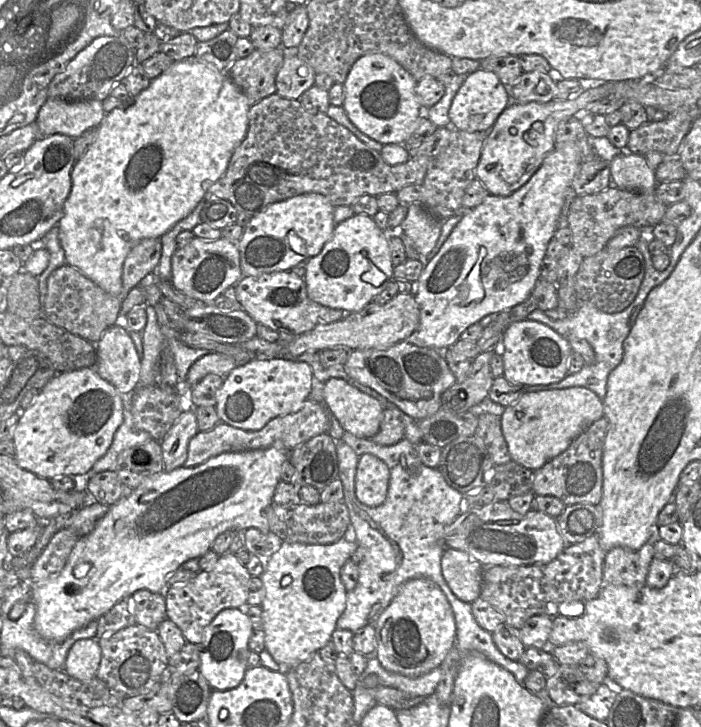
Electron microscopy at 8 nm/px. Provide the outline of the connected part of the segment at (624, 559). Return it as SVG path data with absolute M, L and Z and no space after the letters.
M656 532L640 549L613 547L605 553L603 566L604 584L641 587L646 585L646 578L654 558L653 544L659 539Z

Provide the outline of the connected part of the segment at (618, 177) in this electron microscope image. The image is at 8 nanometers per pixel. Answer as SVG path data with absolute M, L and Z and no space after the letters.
M624 151L609 162L608 166L612 185L639 193L655 192L658 184L655 170L649 167L643 155Z

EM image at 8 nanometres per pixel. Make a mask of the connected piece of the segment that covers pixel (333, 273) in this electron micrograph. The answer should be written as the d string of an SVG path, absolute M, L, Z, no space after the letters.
M354 214L337 224L331 239L324 245L321 252L307 261L304 282L307 295L312 301L325 307L354 313L362 310L374 296L387 287L390 281L394 281L393 269L389 234L386 235L376 225L373 217L366 214Z

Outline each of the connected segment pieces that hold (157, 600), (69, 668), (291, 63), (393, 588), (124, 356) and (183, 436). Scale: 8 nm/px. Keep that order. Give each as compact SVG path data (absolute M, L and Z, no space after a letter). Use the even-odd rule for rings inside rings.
M141 589L132 595L132 599L136 624L157 630L167 619L166 597L163 594Z
M79 639L69 649L63 671L69 676L87 681L96 676L101 661L97 639Z
M297 54L286 55L276 75L276 93L283 98L299 99L315 84L315 74Z
M344 432L341 440L335 443L343 503L347 507L358 547L364 549L363 559L358 564L357 585L347 594L346 608L337 620L336 629L355 632L374 624L402 585L410 579L437 573L437 580L442 586L450 588L441 571L441 558L447 549L444 532L445 527L462 514L460 510L464 495L447 484L438 468L422 464L415 445L405 438L394 445L384 446L369 438L358 438ZM362 454L376 456L389 469L387 497L376 507L360 503L355 495L356 467Z
M123 322L107 328L95 345L94 369L122 395L132 395L138 387L141 361Z
M194 409L183 412L169 433L160 441L164 471L183 466L190 439L199 432Z

